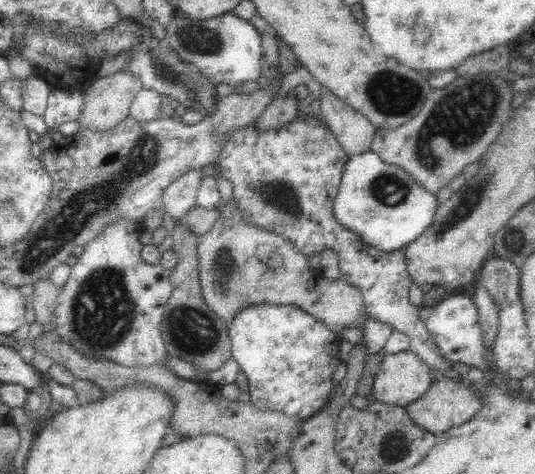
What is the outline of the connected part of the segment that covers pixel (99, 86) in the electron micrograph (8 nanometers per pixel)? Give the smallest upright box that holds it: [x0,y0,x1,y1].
[77,68,145,130]

